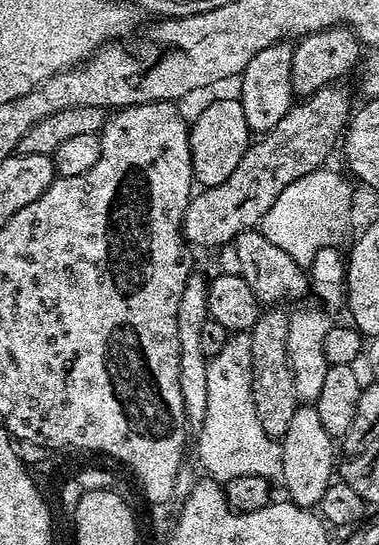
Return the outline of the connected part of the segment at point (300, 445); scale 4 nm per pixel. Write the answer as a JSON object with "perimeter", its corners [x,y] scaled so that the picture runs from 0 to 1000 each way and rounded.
{"perimeter":[[[792,741],[789,752],[773,761],[773,776],[763,776],[763,791],[741,806],[747,818],[747,872],[741,886],[757,894],[755,917],[792,927],[797,934],[839,928],[844,916],[873,890],[889,868],[884,846],[887,811],[847,783],[847,761],[836,761],[828,741]]]}

